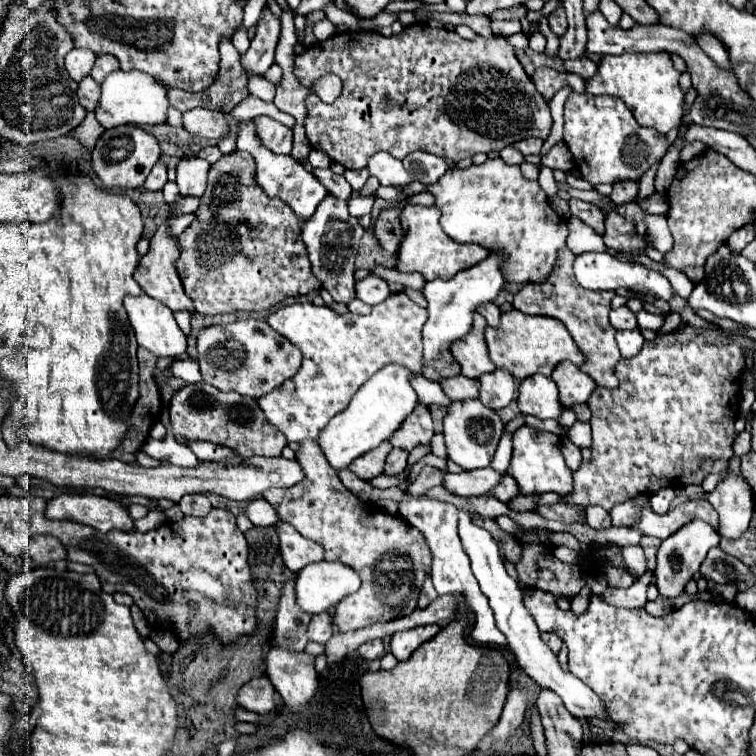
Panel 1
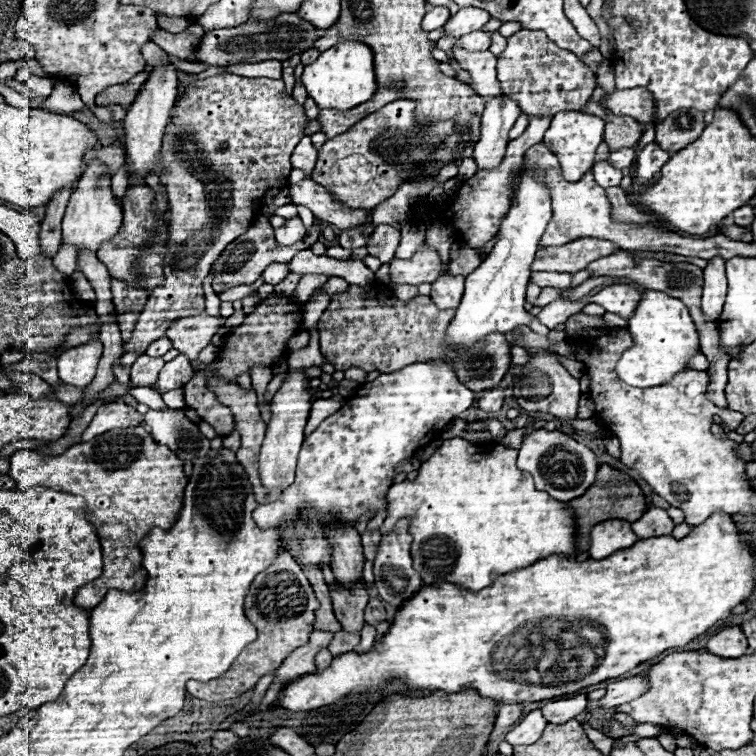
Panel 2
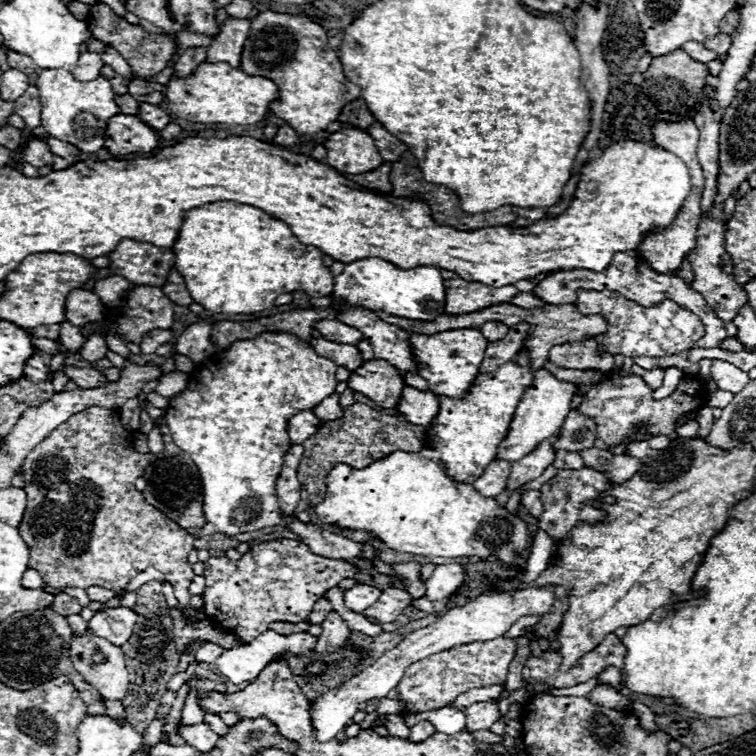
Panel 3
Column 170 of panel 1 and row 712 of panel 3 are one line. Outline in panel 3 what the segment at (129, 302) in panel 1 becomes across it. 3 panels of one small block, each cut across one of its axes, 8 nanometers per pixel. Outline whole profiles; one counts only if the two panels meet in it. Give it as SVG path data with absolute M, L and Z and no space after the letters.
M526 586L522 590L510 590L510 592L490 592L478 596L478 600L460 606L460 608L450 608L444 616L440 616L436 622L428 624L426 628L410 632L396 648L388 650L384 656L380 656L372 666L362 670L358 676L350 678L342 686L326 692L322 698L314 702L314 708L310 708L312 714L312 724L316 728L316 740L330 740L342 732L348 724L352 724L352 716L362 710L364 702L372 698L386 698L390 690L398 686L398 682L404 676L404 670L422 660L428 658L436 652L460 646L460 644L470 644L470 642L486 642L504 636L510 626L520 618L528 614L546 614L556 602L556 594L548 586Z

